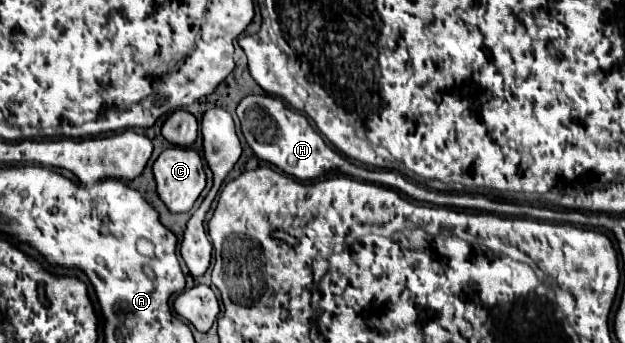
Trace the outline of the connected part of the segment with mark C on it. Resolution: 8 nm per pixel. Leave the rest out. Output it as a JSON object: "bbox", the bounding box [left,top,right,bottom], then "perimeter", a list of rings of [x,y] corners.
{"bbox":[155,148,207,212],"perimeter":[[[167,148],[157,158],[155,166],[155,180],[157,180],[157,194],[167,204],[171,212],[189,212],[201,192],[207,186],[207,176],[203,170],[203,158],[195,148]]]}

